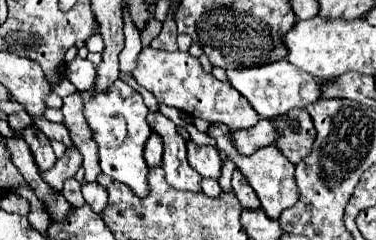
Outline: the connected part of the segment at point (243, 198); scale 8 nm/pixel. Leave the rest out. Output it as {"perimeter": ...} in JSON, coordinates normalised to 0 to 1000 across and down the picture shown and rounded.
{"perimeter":[[[636,708],[620,717],[620,800],[636,825],[646,867],[657,867],[657,875],[689,875],[689,825],[673,800],[673,783],[657,767],[646,725],[636,725]]]}

